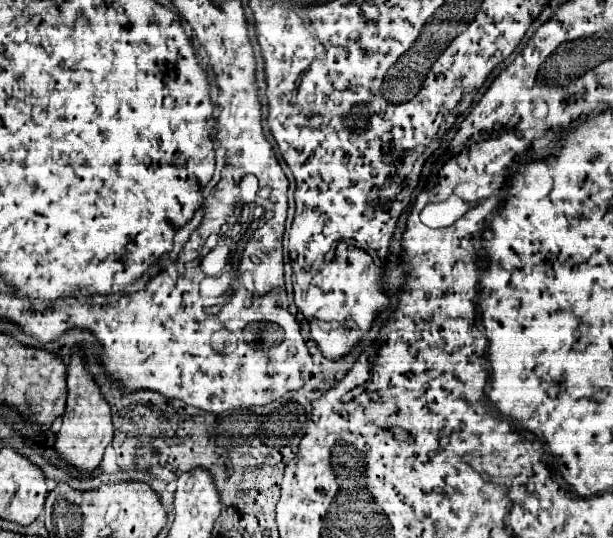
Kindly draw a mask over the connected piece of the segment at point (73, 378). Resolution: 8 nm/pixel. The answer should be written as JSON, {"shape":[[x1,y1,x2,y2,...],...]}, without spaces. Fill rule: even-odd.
{"shape":[[74,354,68,366,68,402,66,402,66,412,62,416,62,428,56,434,56,444,54,444,56,454,68,466,80,470,82,474,88,474,100,466,104,450,112,442,112,432,114,428,112,428,110,406,102,398,100,388,96,386,92,376,88,374,82,356]]}

